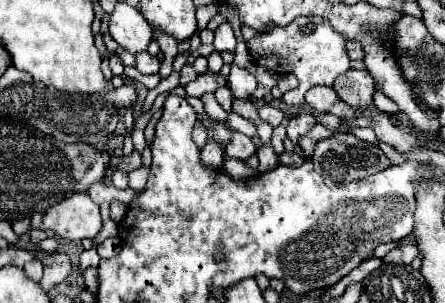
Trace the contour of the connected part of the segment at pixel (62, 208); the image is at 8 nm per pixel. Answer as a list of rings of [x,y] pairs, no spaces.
[[[74,193],[60,203],[52,205],[38,229],[54,231],[64,241],[82,241],[84,237],[94,239],[102,227],[100,207],[92,203],[88,193]]]

